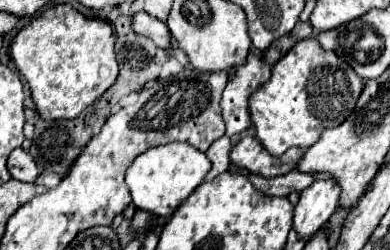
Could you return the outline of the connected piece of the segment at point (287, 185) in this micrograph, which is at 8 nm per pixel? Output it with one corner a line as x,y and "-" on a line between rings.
292,171
274,179
250,175
250,181
258,191
262,191
264,195
278,195
278,197
288,197
288,193
292,191
300,193
306,187
310,187
314,179
316,179
316,173
300,173
300,171

